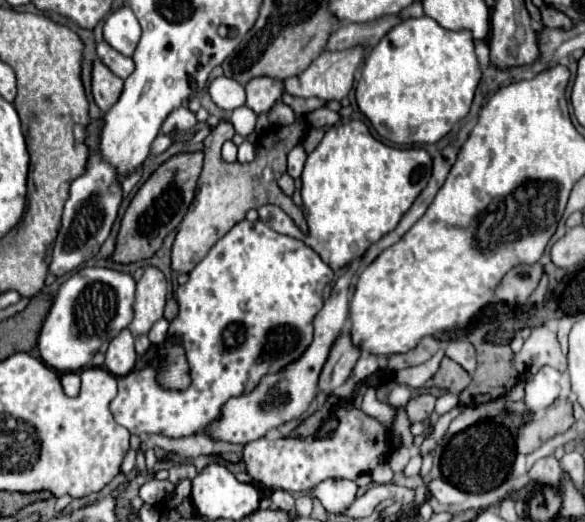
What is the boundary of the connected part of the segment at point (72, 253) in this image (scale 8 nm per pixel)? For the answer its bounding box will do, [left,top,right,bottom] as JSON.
[49,119,123,277]

